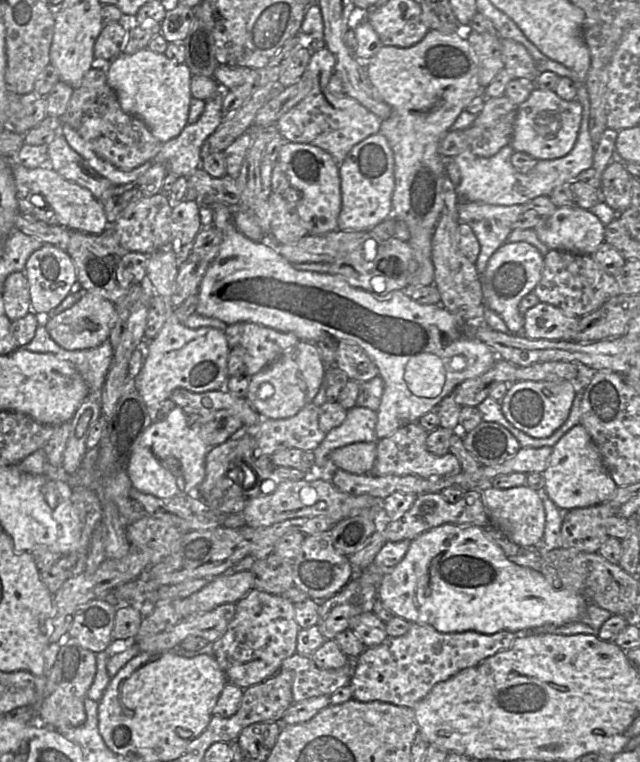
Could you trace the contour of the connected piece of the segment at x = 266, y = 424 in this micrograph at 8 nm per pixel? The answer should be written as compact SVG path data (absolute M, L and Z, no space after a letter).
M309 403L290 418L263 418L252 430L256 441L254 457L272 456L288 448L313 452L326 436L319 427L319 414L320 408Z

